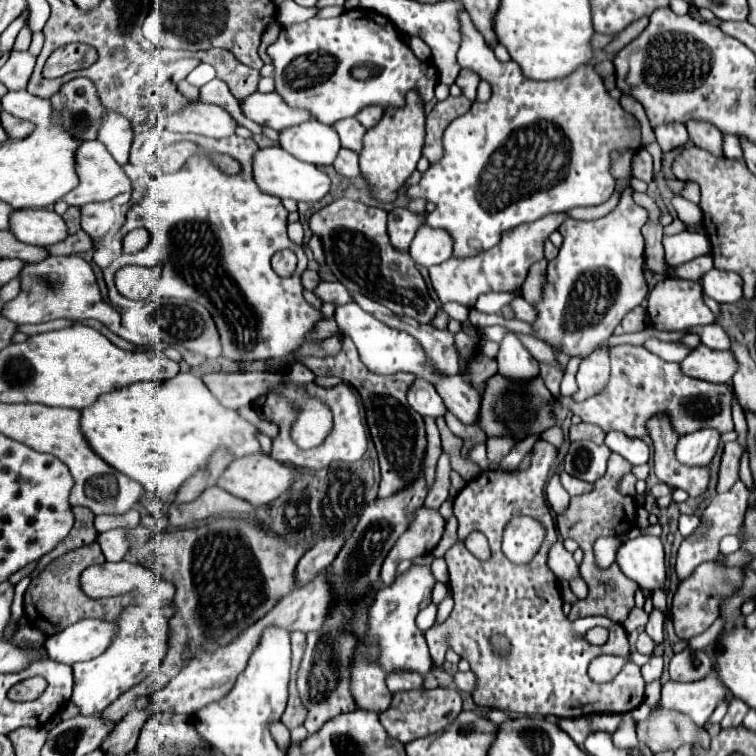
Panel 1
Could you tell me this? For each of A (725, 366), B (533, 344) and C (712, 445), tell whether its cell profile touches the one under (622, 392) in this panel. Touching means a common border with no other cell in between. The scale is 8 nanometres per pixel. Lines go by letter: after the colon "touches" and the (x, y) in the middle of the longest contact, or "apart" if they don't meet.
A: touches (699, 378)
B: touches (555, 360)
C: touches (702, 428)

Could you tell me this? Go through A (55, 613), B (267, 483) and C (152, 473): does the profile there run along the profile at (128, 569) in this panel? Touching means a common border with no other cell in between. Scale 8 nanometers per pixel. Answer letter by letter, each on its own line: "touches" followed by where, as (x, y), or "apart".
A: touches (84, 592)
B: apart
C: apart

